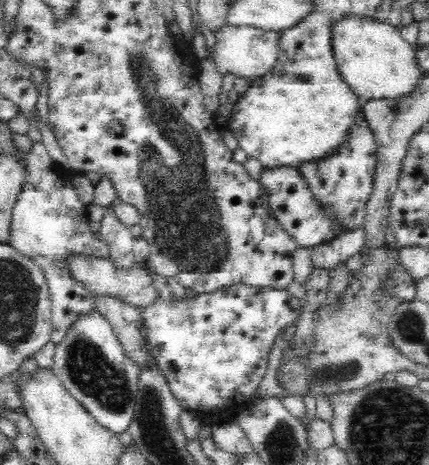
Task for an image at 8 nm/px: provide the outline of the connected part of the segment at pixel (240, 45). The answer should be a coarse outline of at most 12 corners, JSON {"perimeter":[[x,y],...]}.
{"perimeter":[[227,23],[214,36],[220,73],[251,83],[277,62],[277,32]]}

